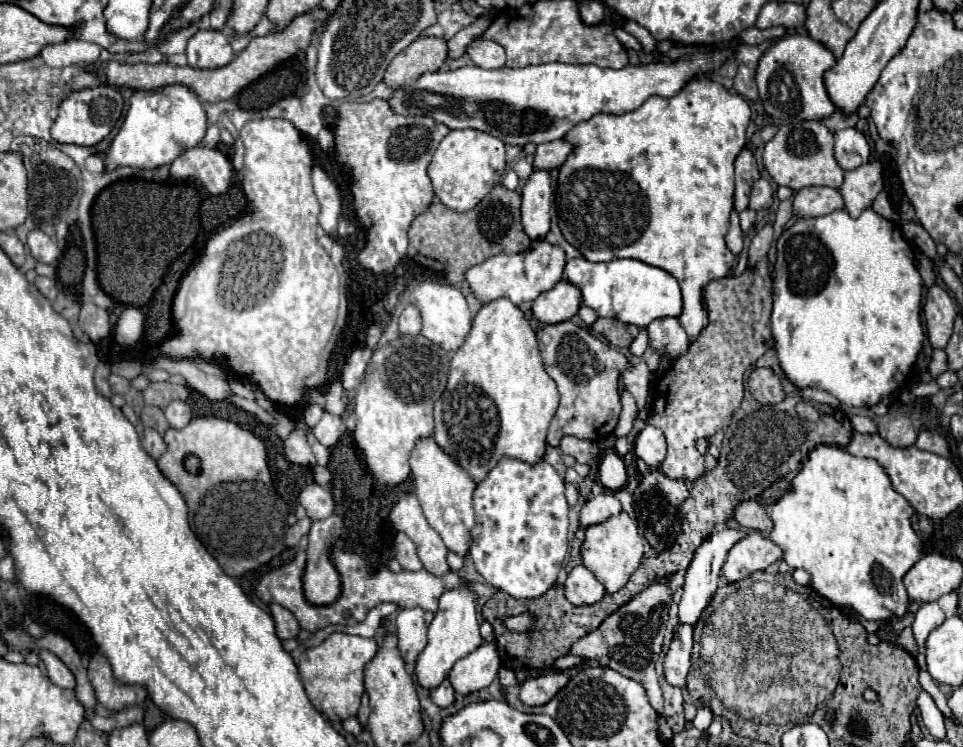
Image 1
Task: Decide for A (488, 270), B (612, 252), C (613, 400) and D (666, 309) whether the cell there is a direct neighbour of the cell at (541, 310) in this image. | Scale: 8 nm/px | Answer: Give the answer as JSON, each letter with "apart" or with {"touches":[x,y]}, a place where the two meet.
{"A":{"touches":[547,290]},"B":"apart","C":{"touches":[557,322]},"D":{"touches":[576,289]}}

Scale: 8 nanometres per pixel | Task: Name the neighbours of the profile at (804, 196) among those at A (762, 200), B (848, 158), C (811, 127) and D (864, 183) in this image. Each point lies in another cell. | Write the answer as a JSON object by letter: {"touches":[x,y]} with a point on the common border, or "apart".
{"A":"apart","B":"apart","C":{"touches":[817,185]},"D":{"touches":[841,198]}}

